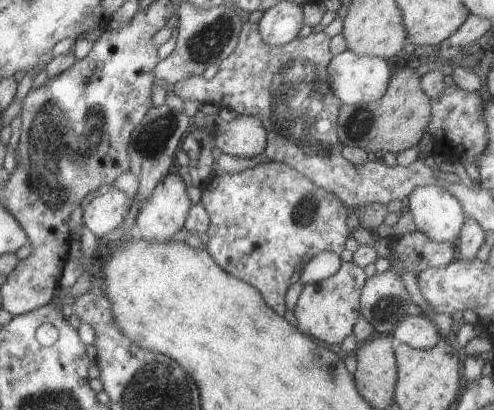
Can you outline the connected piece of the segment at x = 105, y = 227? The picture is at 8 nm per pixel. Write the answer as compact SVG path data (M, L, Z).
M115 186L97 194L84 211L84 224L93 232L96 238L112 232L116 226L124 222L124 216L130 212L132 200L126 192Z

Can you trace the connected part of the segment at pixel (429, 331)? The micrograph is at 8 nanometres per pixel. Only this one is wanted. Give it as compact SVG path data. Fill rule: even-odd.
M427 313L406 315L392 335L415 349L431 349L441 342L437 326Z

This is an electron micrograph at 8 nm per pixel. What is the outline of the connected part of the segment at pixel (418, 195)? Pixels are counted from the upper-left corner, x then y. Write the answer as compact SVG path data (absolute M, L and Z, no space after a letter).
M440 185L416 187L405 200L417 230L436 242L456 244L467 214L460 201Z

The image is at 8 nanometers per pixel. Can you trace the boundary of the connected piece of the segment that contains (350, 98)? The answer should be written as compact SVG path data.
M346 49L335 54L328 65L330 84L333 93L344 105L369 103L382 98L386 92L394 66L382 57L359 55L353 50Z

